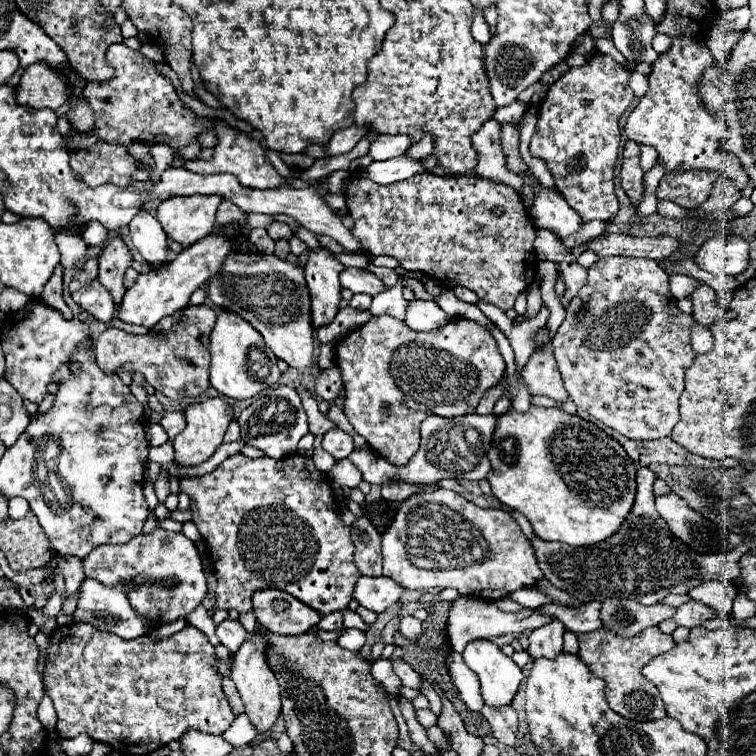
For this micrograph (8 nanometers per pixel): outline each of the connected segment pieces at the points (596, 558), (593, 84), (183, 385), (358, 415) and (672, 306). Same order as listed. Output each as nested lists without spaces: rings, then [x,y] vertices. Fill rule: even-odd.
[[[639,468],[635,504],[621,530],[609,540],[595,546],[573,548],[559,542],[545,542],[541,538],[531,540],[539,568],[557,588],[573,594],[581,602],[603,602],[607,598],[629,598],[651,606],[667,594],[687,594],[691,588],[707,580],[735,582],[739,578],[739,556],[747,552],[741,544],[735,550],[719,554],[697,554],[687,544],[679,542],[671,534],[665,520],[655,510],[653,494],[655,472],[651,468]]]
[[[599,52],[585,66],[569,68],[551,84],[539,106],[537,130],[529,152],[547,162],[559,192],[581,214],[583,222],[611,220],[619,208],[613,190],[613,170],[619,152],[619,118],[635,98],[629,88],[629,76],[629,70]]]
[[[185,306],[183,310],[159,320],[149,334],[135,336],[119,328],[107,328],[97,340],[99,368],[117,374],[119,368],[129,374],[141,372],[147,384],[157,392],[177,400],[185,396],[201,396],[209,388],[209,332],[215,326],[217,312],[207,306]]]
[[[379,316],[379,318],[371,318],[365,326],[361,326],[359,330],[347,334],[347,338],[343,338],[339,344],[337,344],[337,366],[343,374],[343,384],[345,384],[345,416],[347,420],[353,424],[355,432],[361,434],[369,446],[379,452],[383,458],[387,458],[391,464],[407,464],[411,460],[411,456],[417,452],[419,448],[419,442],[421,442],[421,434],[419,434],[419,426],[423,422],[423,418],[427,418],[429,414],[437,414],[437,416],[463,416],[463,414],[471,414],[475,412],[481,396],[491,388],[491,386],[497,386],[505,374],[505,360],[497,348],[497,342],[495,338],[491,336],[489,330],[485,330],[483,326],[479,326],[477,322],[473,320],[467,320],[467,318],[453,318],[449,320],[445,326],[441,326],[439,330],[431,330],[431,332],[415,332],[411,330],[403,320],[397,320],[397,318],[391,318],[391,316]],[[383,404],[389,404],[389,416],[381,416],[381,406]]]
[[[611,256],[611,258],[599,258],[589,270],[587,270],[587,282],[583,284],[583,288],[579,290],[579,294],[575,298],[571,298],[571,304],[567,306],[567,316],[563,320],[563,324],[559,326],[555,338],[553,338],[553,354],[559,366],[559,372],[563,376],[563,384],[565,390],[571,394],[571,400],[583,408],[585,412],[589,412],[595,420],[603,422],[605,426],[617,430],[619,434],[631,438],[631,440],[657,440],[657,438],[665,438],[671,436],[671,430],[675,428],[675,424],[679,422],[679,396],[683,392],[683,376],[685,370],[691,366],[693,362],[693,348],[689,342],[689,332],[691,332],[691,324],[693,324],[693,316],[683,314],[677,308],[677,302],[673,296],[669,296],[669,274],[659,266],[657,260],[649,260],[649,258],[627,258],[627,256]]]

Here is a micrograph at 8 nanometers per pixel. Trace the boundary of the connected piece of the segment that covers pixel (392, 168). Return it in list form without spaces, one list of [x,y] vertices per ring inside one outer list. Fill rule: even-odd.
[[[399,156],[399,158],[385,160],[385,162],[373,162],[365,172],[377,184],[391,184],[403,178],[411,178],[417,172],[425,172],[425,168],[421,166],[419,160]]]

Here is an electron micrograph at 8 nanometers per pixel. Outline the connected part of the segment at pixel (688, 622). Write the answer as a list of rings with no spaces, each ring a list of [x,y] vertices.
[[[691,598],[687,604],[681,604],[677,608],[677,614],[673,618],[679,626],[695,628],[695,626],[701,626],[701,622],[705,622],[709,618],[717,618],[717,612],[713,608],[709,608],[709,606]]]

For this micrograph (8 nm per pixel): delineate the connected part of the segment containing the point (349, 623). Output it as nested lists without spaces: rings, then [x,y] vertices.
[[[345,608],[344,610],[342,610],[342,614],[344,628],[357,628],[361,631],[367,631],[367,629],[370,627],[369,624],[366,624],[361,619],[361,617],[356,613],[356,611]]]

